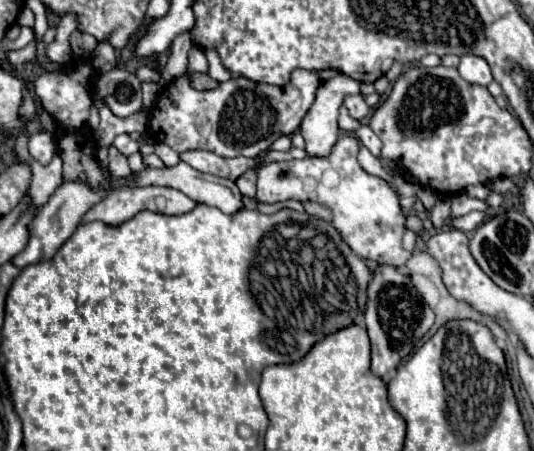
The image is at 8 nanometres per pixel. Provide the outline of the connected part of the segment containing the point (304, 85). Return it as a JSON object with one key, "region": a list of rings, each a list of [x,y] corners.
{"region":[[[294,70],[288,86],[278,88],[258,84],[248,78],[232,78],[216,90],[198,92],[188,86],[188,78],[174,80],[160,92],[152,110],[148,134],[154,142],[164,142],[176,152],[210,150],[222,158],[256,158],[282,134],[292,134],[310,110],[320,84],[318,72]]]}

